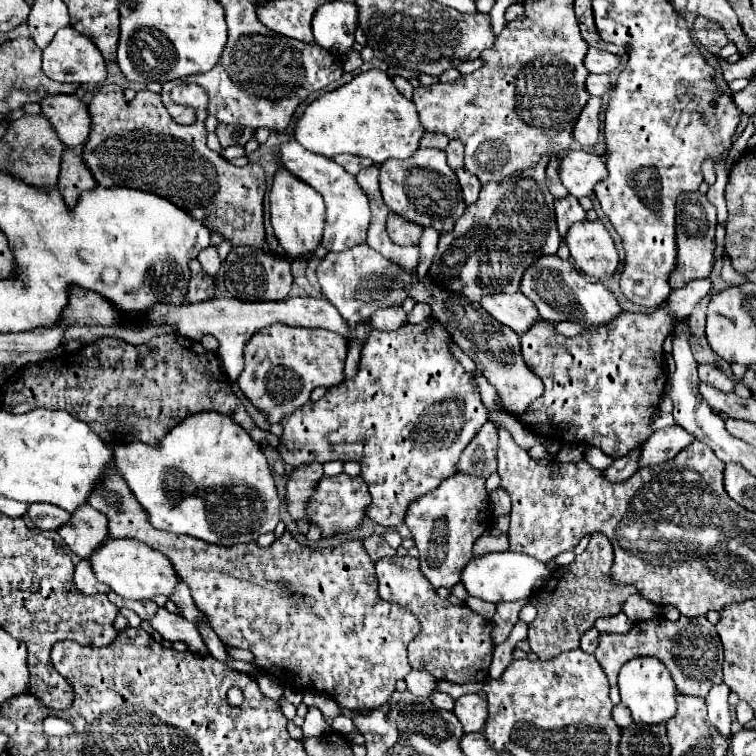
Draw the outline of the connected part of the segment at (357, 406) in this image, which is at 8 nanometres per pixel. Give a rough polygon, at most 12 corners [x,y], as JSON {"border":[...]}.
{"border":[[441,321],[371,331],[283,419],[291,467],[361,465],[389,529],[487,423]]}

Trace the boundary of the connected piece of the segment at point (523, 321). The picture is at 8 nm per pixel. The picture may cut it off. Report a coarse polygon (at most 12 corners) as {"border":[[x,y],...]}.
{"border":[[523,293],[485,295],[481,307],[517,335],[541,321]]}

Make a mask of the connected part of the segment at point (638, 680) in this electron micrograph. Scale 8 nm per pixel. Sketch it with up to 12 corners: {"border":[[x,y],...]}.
{"border":[[655,657],[619,671],[621,703],[635,723],[667,723],[679,691]]}

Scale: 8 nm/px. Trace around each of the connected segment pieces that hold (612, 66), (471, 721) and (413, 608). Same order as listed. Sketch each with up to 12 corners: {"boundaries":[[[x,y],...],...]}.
{"boundaries":[[[595,47],[585,55],[589,73],[611,73],[619,67],[619,55]],[[479,695],[455,699],[453,713],[465,733],[481,731],[487,701]],[[409,555],[379,559],[379,597],[421,623],[409,665],[487,681],[491,621],[441,599]]]}

